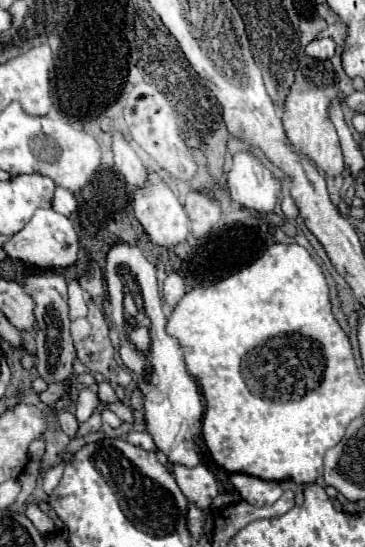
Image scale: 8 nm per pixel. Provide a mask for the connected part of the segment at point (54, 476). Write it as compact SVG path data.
M68 455L66 459L63 459L59 465L50 468L44 474L42 479L42 487L47 495L50 495L50 493L52 493L57 486L59 479L62 477L65 465L68 463L68 459L70 459L70 455Z

